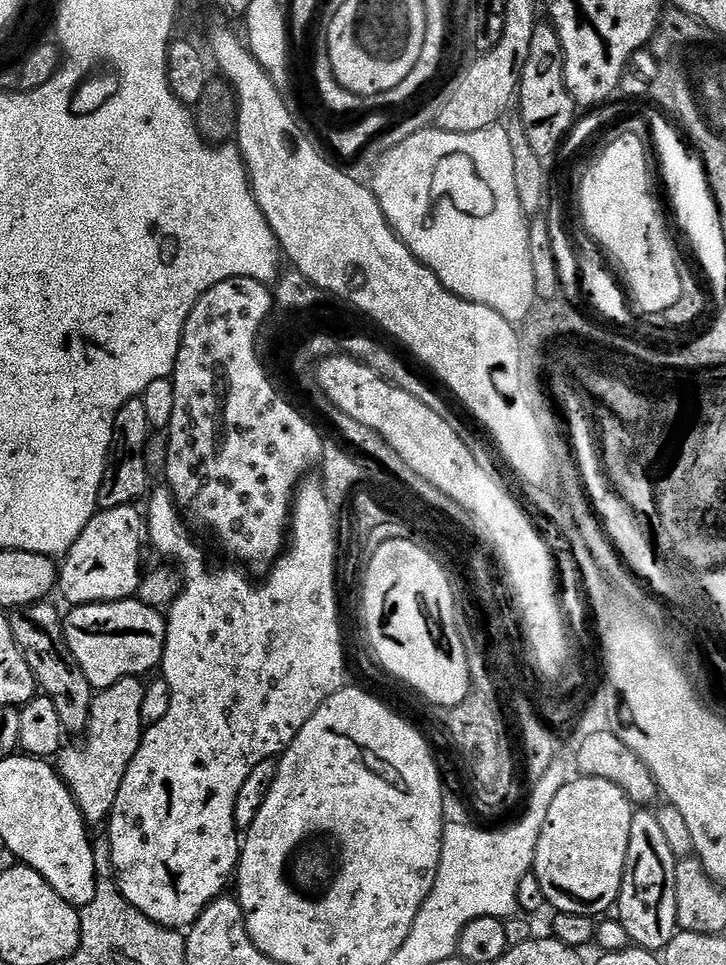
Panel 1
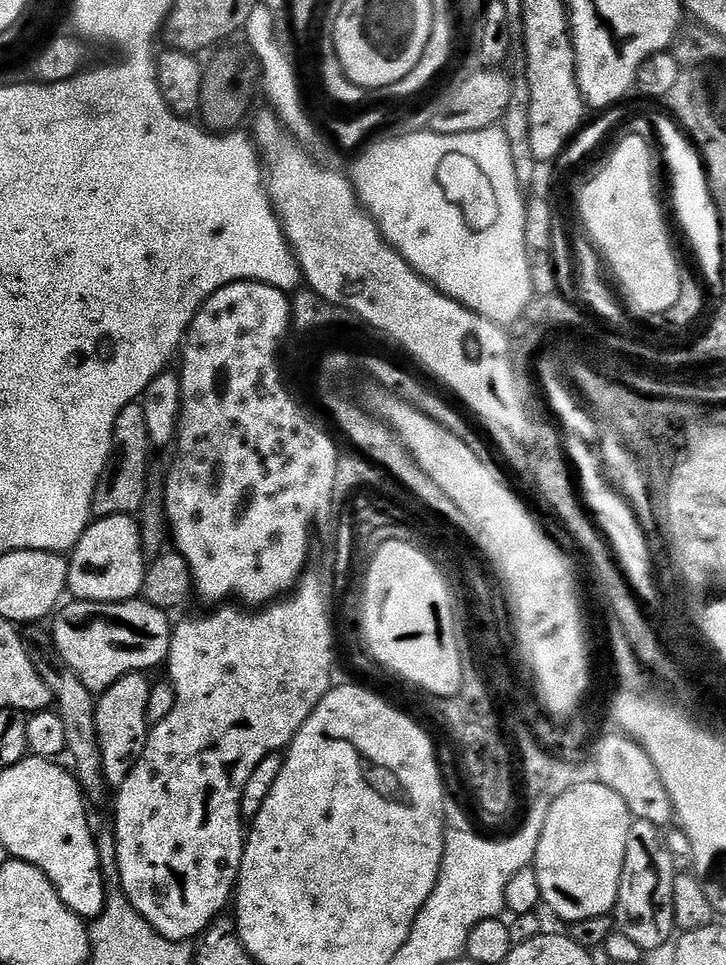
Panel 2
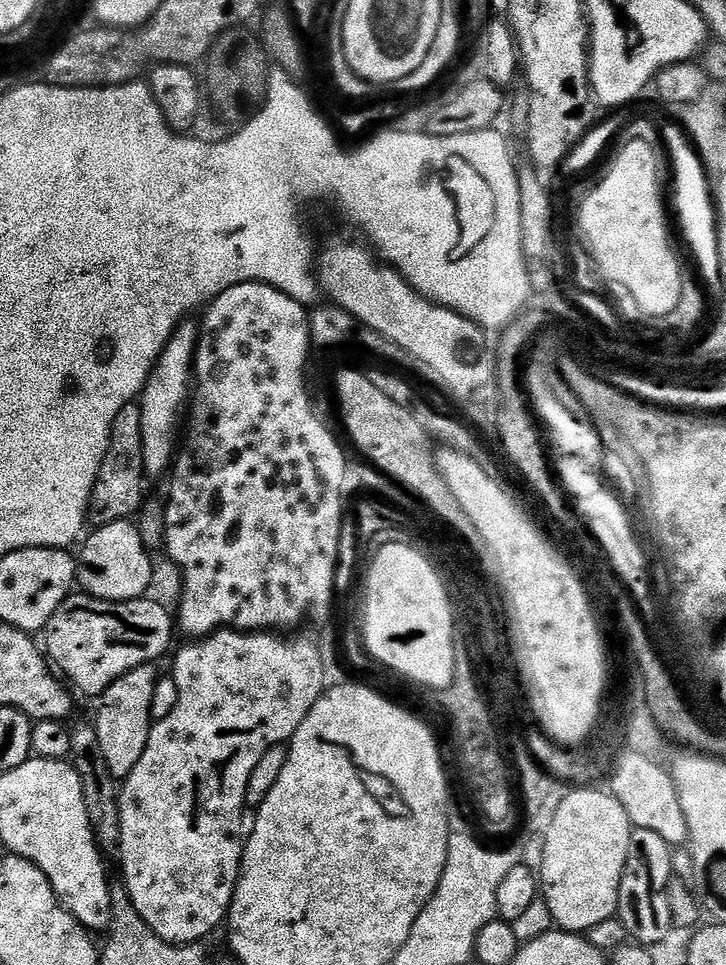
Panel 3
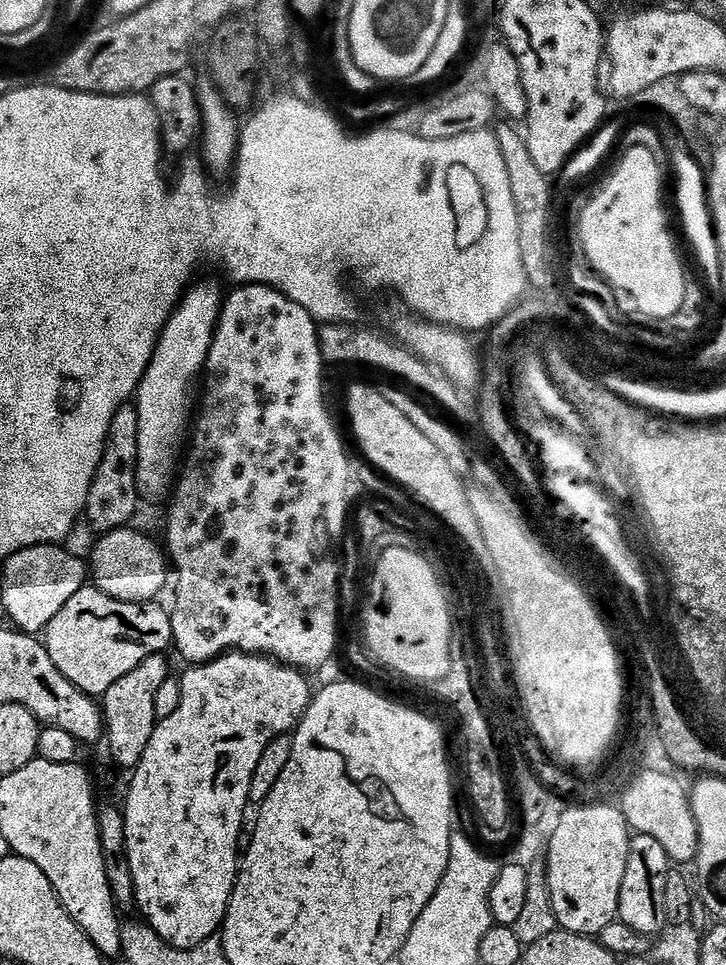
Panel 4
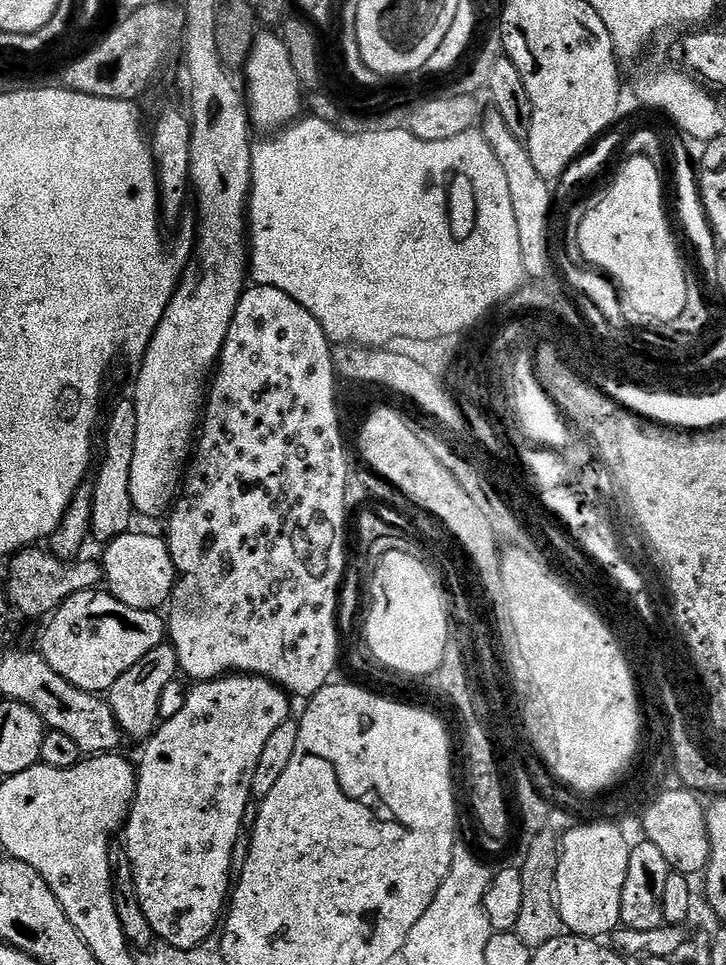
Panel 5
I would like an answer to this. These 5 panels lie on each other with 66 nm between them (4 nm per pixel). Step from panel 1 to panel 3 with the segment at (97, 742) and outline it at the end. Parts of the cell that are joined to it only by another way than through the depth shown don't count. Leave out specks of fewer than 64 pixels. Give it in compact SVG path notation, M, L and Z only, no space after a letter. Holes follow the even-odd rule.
M155 663L143 664L118 678L99 697L100 709L96 712L94 723L98 742L102 742L102 754L106 754L106 766L115 774L117 781L123 782L138 766L146 750L146 742L152 733L154 723L150 714L150 702L154 702L154 686L158 679Z

